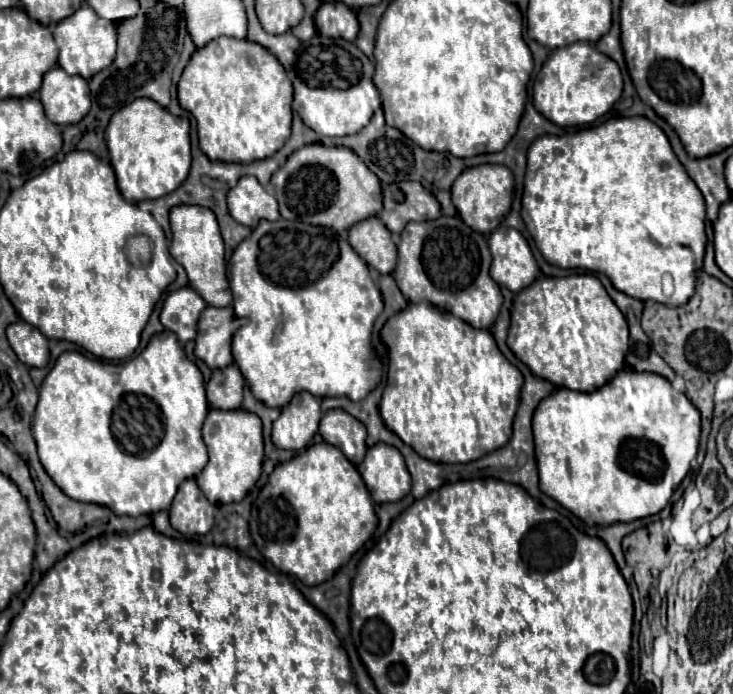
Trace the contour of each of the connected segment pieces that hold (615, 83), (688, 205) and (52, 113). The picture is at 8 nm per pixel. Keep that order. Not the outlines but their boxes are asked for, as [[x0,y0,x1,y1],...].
[[534,42,622,126],[522,116,706,308],[40,66,90,124]]

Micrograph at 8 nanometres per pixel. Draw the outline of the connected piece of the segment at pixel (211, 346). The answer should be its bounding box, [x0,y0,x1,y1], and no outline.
[194,308,242,370]

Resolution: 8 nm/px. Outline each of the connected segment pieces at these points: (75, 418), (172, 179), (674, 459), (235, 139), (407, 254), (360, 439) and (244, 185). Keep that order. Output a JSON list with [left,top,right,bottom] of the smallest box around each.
[[32,330,208,518],[106,100,192,202],[532,370,700,524],[178,36,292,164],[400,216,502,330],[320,410,366,466],[228,176,280,228]]

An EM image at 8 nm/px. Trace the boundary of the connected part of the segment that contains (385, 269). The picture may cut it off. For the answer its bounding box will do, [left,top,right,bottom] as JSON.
[348,218,396,274]

